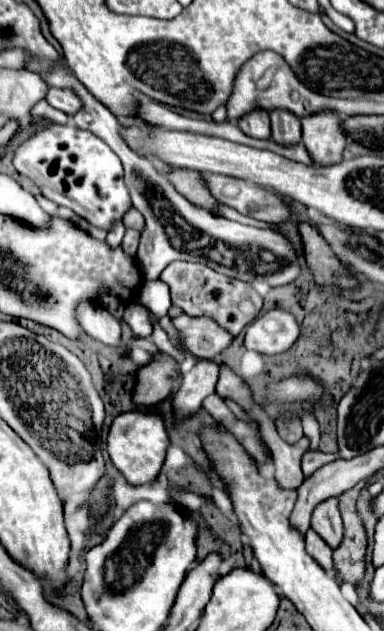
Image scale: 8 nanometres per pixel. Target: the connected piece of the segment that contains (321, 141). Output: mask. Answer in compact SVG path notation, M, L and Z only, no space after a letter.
M318 111L302 117L302 143L316 165L340 163L346 147L342 117L336 111Z

